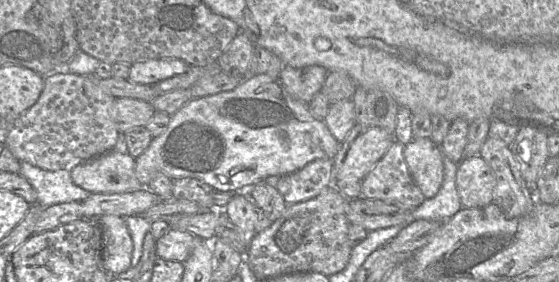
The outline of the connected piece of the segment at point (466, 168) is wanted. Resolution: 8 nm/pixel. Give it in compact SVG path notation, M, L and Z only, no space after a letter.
M480 154L464 157L456 173L456 186L464 208L479 208L492 203L496 178Z

